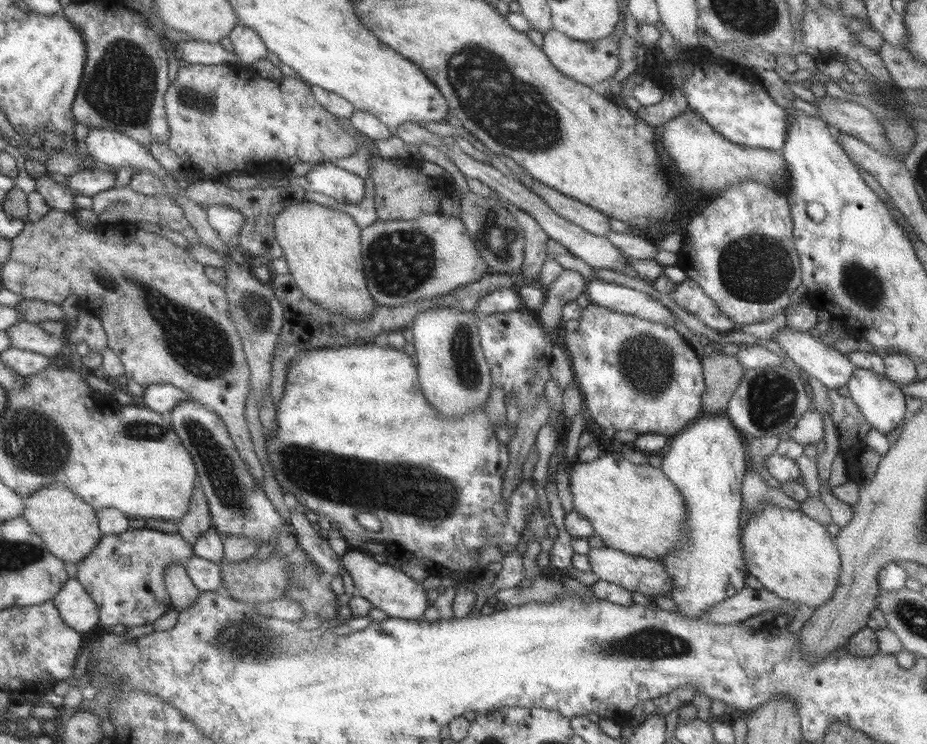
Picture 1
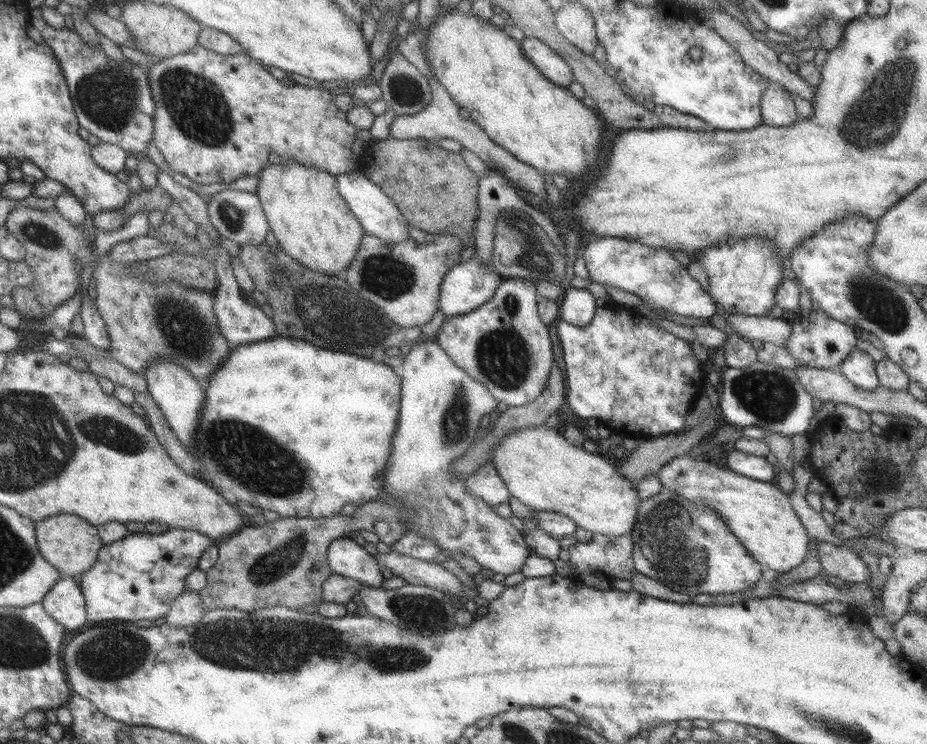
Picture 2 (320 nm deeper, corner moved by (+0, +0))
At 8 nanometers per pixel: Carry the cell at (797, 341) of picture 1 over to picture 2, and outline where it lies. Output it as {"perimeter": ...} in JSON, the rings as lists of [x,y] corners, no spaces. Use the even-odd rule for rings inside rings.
{"perimeter":[[[726,314],[724,319],[737,336],[749,341],[772,342],[781,347],[790,335],[790,322],[782,318]]]}

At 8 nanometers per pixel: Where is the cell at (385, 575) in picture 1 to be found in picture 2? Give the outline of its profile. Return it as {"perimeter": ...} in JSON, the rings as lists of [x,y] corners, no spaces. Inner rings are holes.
{"perimeter":[[[346,537],[335,538],[327,548],[327,565],[331,573],[357,580],[362,585],[380,588],[384,579],[375,558]]]}

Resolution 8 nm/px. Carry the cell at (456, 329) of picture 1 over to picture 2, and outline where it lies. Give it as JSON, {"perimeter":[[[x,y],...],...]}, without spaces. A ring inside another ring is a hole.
{"perimeter":[[[423,339],[411,345],[409,352],[403,356],[398,369],[400,375],[400,403],[396,427],[390,438],[388,461],[384,464],[382,490],[401,505],[405,505],[411,516],[407,531],[415,530],[421,538],[431,539],[441,553],[450,559],[470,556],[483,569],[503,576],[519,573],[525,559],[531,553],[525,545],[523,535],[510,522],[497,516],[491,506],[485,505],[480,498],[473,496],[465,488],[465,478],[456,477],[451,471],[452,462],[465,454],[474,442],[474,436],[479,426],[479,418],[488,414],[499,404],[480,382],[473,380],[463,372],[445,354],[436,343]]]}

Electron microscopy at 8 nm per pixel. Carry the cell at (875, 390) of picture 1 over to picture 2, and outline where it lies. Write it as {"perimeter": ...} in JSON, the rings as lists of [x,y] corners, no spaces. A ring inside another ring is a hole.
{"perimeter":[[[853,347],[840,362],[837,371],[858,389],[870,391],[878,387],[875,363],[865,351]]]}

